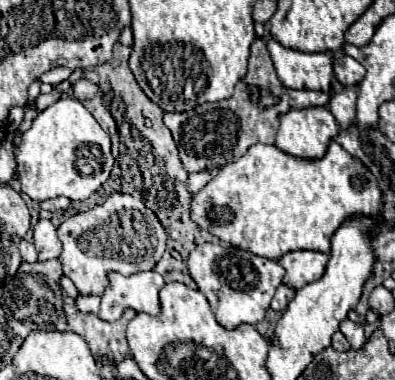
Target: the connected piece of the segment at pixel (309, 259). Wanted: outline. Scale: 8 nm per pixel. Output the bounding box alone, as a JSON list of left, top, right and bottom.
[279,251,329,289]

